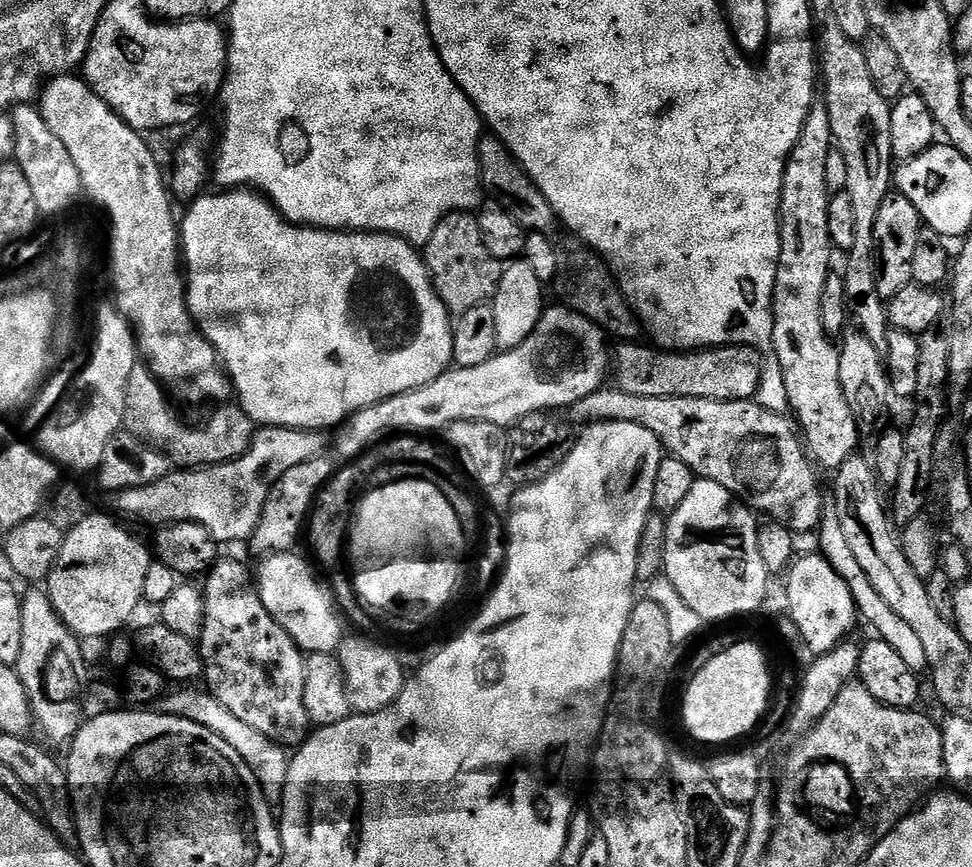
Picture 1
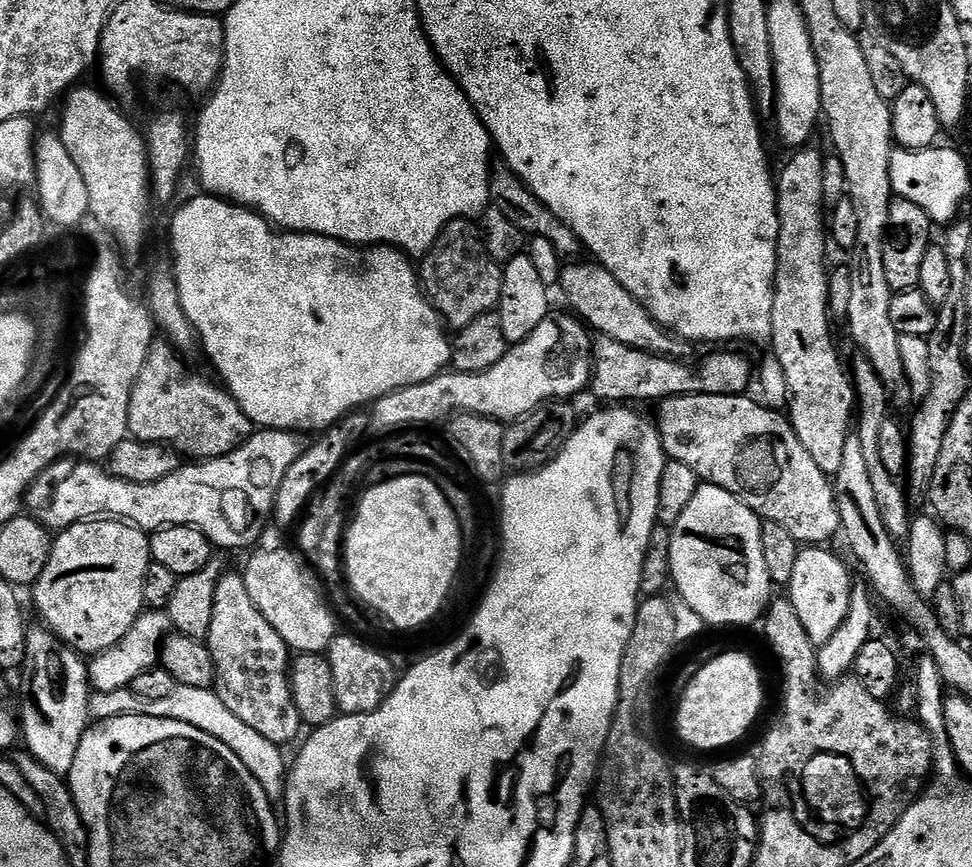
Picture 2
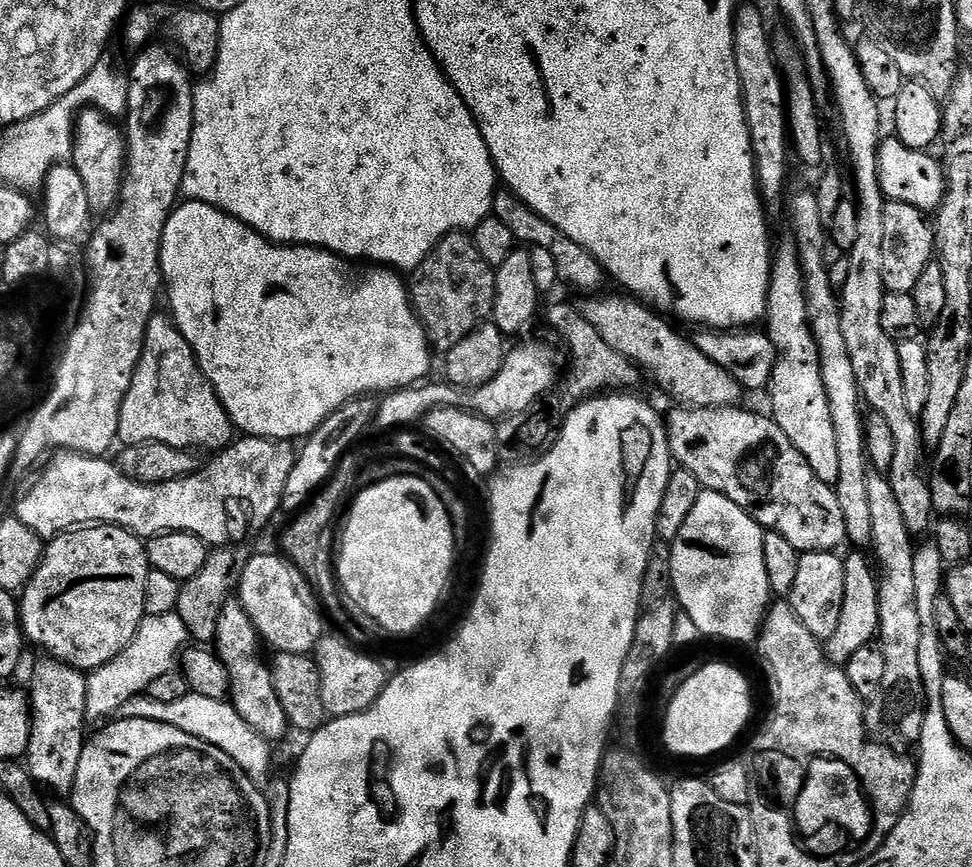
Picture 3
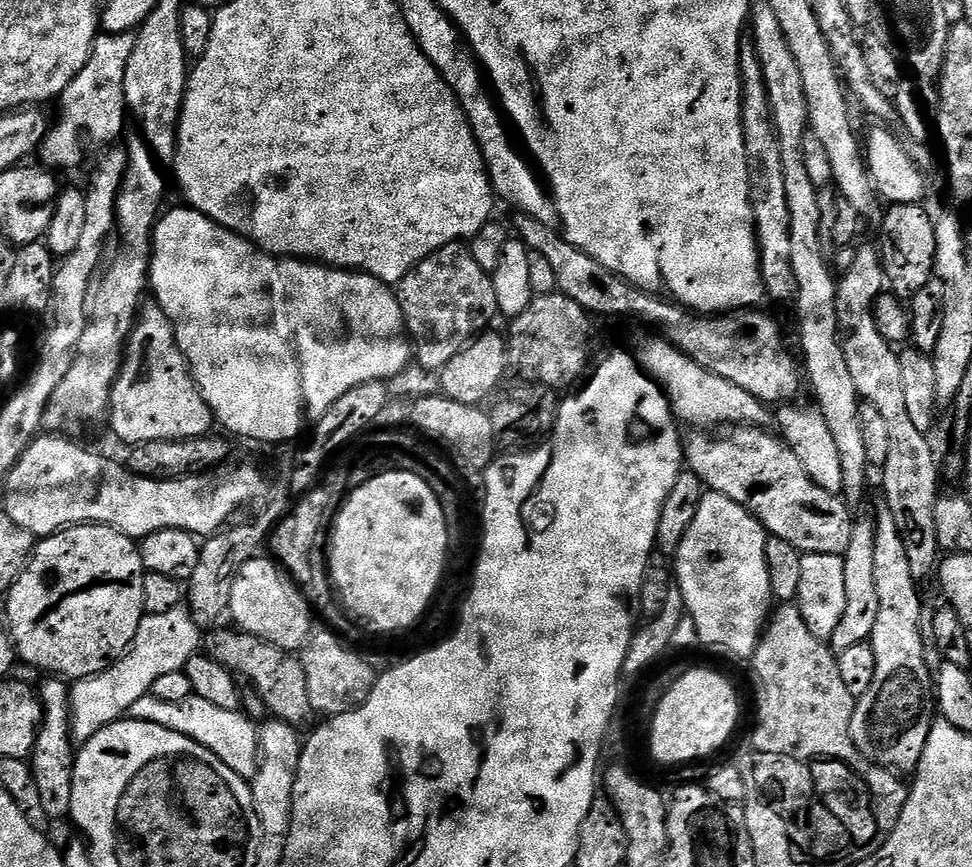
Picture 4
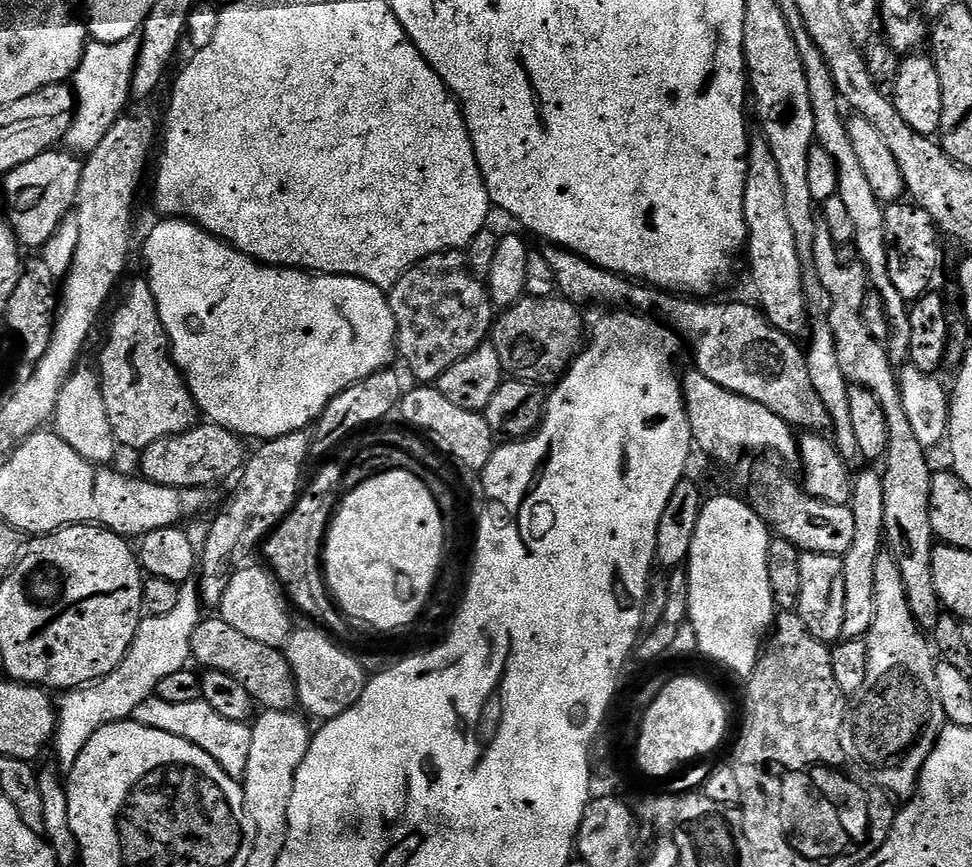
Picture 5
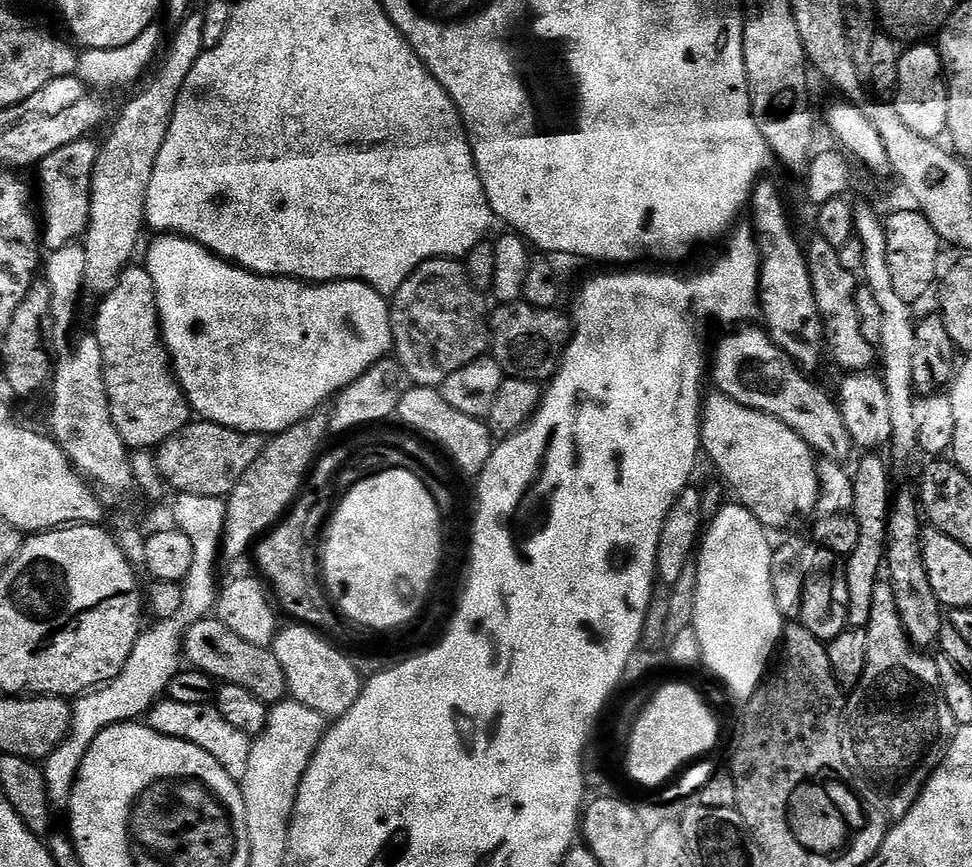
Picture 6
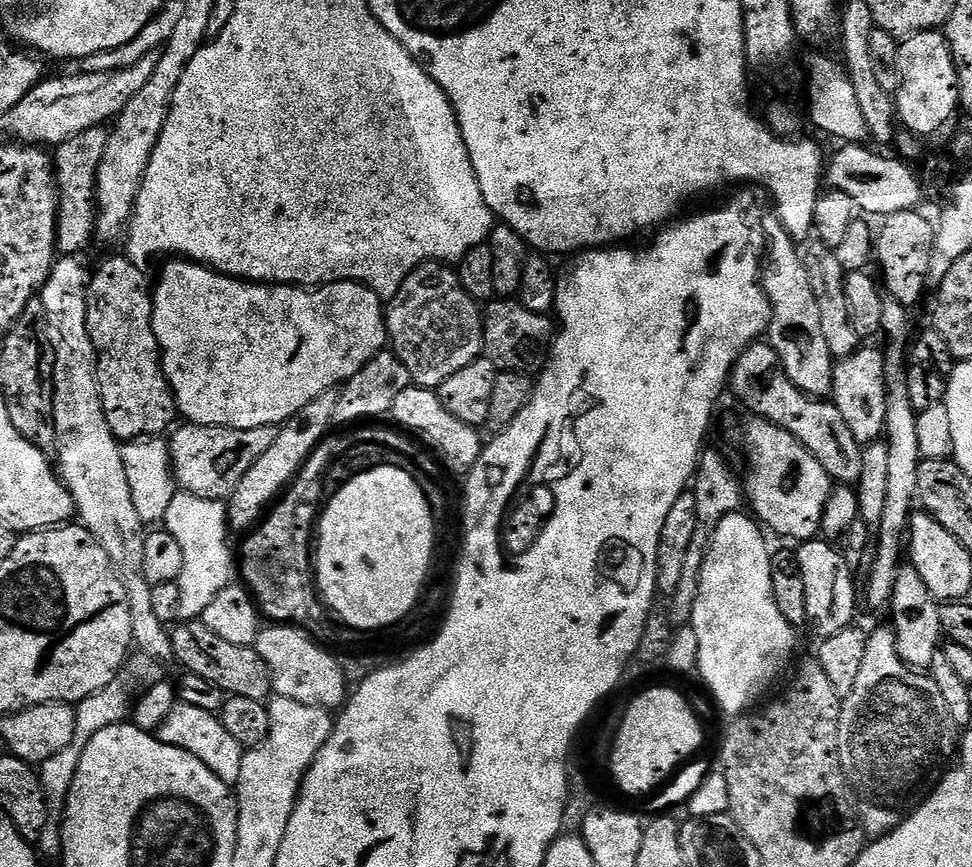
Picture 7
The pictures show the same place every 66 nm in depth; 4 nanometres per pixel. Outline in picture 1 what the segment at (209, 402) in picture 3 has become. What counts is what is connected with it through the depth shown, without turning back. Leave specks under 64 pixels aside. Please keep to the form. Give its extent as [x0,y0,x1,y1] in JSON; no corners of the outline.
[124,367,257,470]

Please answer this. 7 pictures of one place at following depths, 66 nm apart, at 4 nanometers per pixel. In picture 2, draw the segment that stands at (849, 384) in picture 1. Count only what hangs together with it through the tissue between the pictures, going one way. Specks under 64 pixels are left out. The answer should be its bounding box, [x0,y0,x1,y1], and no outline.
[850,358,913,542]

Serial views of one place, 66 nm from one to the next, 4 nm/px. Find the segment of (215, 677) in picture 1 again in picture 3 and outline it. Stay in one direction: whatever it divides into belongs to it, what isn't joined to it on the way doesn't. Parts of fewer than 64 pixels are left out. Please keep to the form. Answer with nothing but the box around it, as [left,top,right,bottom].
[214,602,290,742]

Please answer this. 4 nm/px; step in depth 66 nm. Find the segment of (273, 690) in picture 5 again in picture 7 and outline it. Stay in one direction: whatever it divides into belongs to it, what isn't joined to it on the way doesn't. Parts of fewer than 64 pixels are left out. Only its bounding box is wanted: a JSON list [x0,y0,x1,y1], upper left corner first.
[170,618,273,701]

